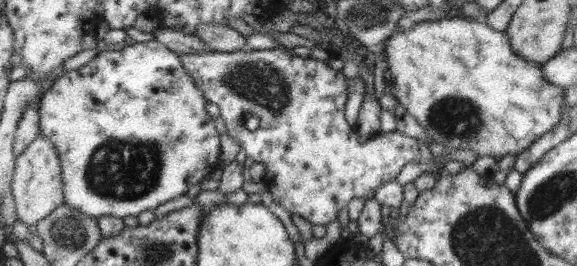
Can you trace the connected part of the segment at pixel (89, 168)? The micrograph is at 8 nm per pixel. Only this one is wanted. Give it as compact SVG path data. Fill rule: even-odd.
M136 41L134 45L126 45L121 50L98 52L84 66L68 70L64 72L62 78L54 80L54 84L50 86L50 90L44 94L39 104L39 134L45 136L56 147L62 167L63 199L67 205L94 218L138 216L144 210L154 209L168 200L186 194L191 186L199 184L207 173L217 168L221 153L220 134L216 131L214 118L208 115L204 108L207 102L205 94L196 87L192 75L185 69L185 66L182 66L182 63L179 53L170 50L161 42Z

